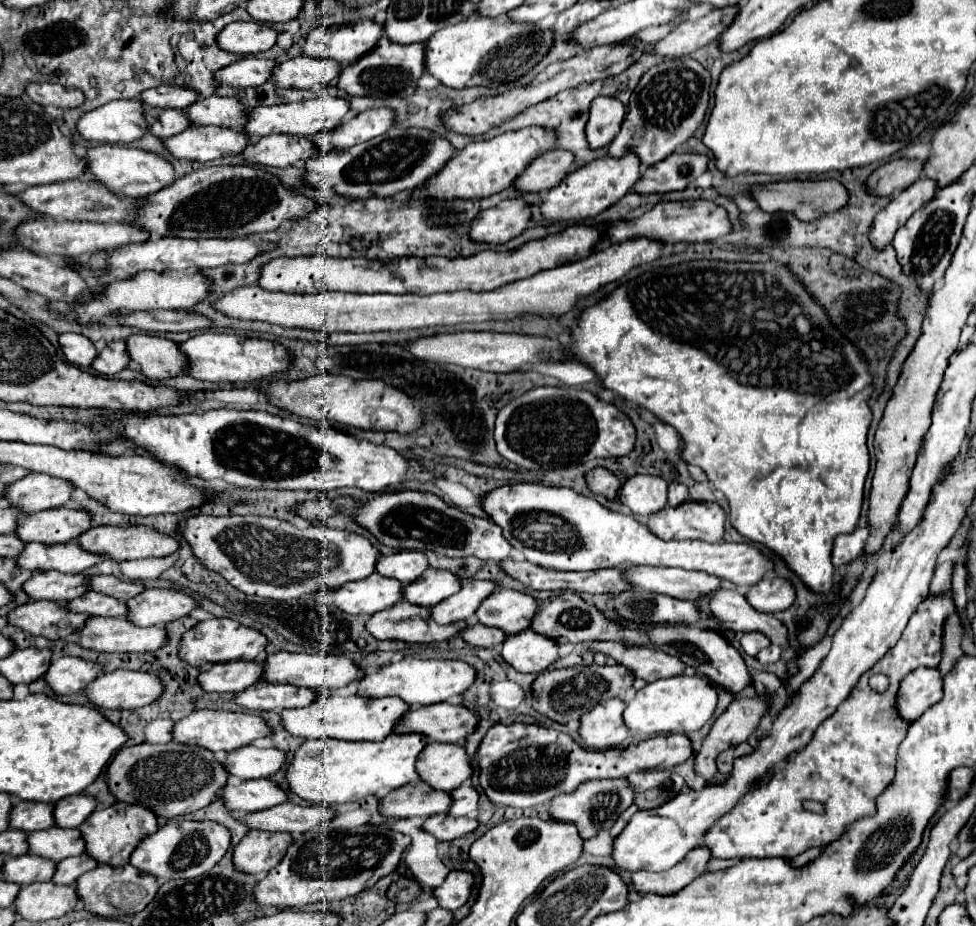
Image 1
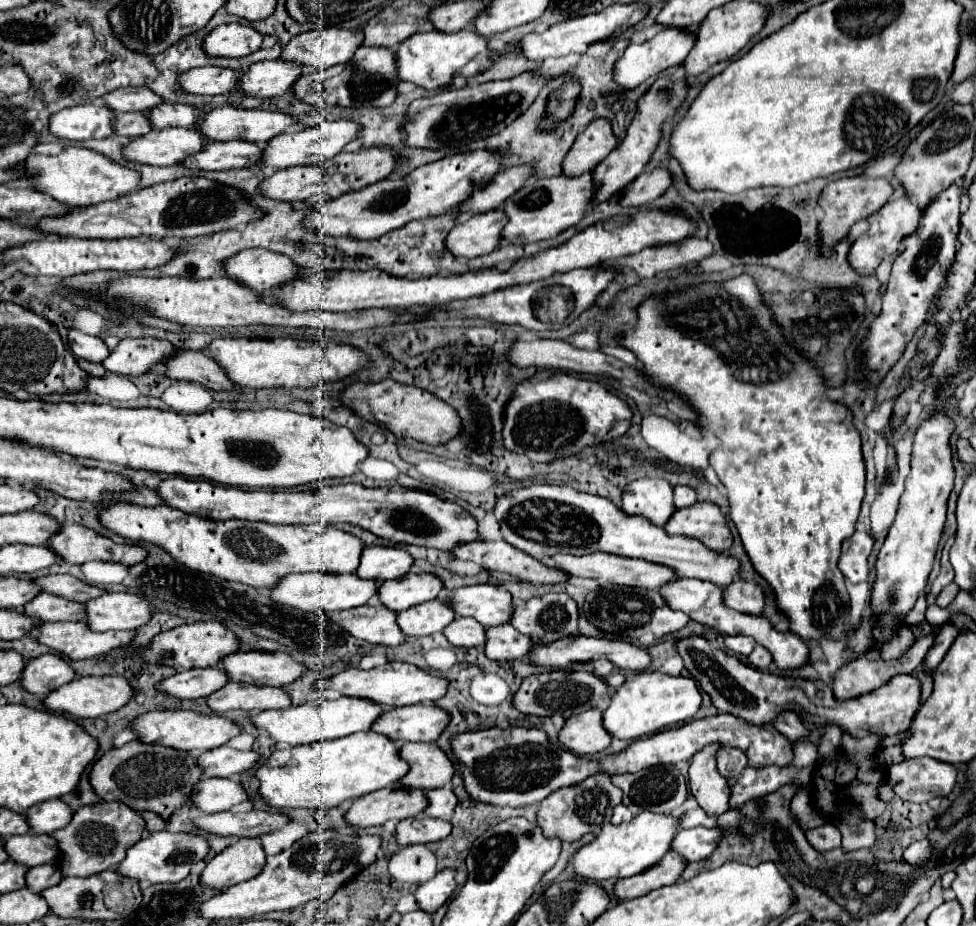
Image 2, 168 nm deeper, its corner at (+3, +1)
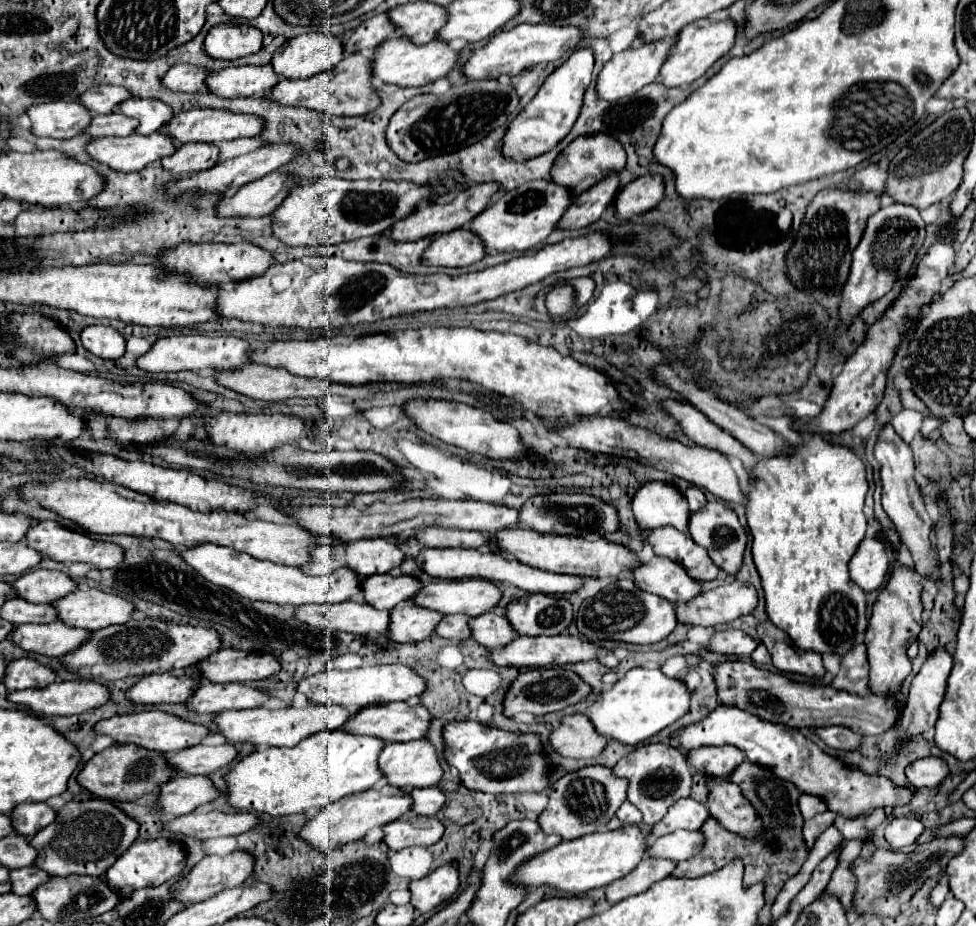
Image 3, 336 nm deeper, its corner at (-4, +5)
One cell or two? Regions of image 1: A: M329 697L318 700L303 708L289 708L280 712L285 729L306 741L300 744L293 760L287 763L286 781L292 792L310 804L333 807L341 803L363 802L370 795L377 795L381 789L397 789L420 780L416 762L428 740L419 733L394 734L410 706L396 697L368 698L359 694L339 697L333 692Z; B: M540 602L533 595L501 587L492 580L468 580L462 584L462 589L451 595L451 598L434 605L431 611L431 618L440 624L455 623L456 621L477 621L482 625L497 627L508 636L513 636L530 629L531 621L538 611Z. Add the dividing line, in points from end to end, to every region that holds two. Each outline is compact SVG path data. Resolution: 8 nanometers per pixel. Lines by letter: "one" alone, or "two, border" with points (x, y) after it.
A: two, border (394, 734), (376, 741), (339, 738), (306, 740)
B: two, border (501, 587), (478, 607), (474, 613), (475, 620)

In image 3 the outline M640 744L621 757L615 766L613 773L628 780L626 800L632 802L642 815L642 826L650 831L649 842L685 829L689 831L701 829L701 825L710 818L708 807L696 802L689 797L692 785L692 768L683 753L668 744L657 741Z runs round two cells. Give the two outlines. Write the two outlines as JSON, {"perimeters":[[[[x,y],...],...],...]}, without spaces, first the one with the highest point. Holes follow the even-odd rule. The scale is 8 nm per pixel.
{"perimeters":[[[[655,741],[640,744],[613,766],[614,774],[628,780],[626,800],[640,810],[642,826],[647,829],[666,817],[675,802],[689,797],[693,775],[688,759],[681,751],[660,741],[657,741],[658,744],[651,744],[653,742]]],[[[683,798],[668,810],[666,817],[648,828],[650,831],[649,842],[675,832],[675,830],[685,829],[689,831],[701,829],[701,825],[710,818],[708,807],[696,802],[693,798]]]]}

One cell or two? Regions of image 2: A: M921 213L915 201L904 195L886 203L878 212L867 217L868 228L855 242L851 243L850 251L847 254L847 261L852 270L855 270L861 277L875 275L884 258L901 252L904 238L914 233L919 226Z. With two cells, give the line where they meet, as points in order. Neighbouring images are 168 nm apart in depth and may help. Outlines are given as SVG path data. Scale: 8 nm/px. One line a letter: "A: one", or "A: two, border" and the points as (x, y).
A: one

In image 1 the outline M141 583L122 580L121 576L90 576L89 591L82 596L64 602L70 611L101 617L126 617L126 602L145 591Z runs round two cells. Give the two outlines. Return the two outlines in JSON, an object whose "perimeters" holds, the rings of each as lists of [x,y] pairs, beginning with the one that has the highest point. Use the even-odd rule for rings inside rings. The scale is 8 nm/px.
{"perimeters":[[[[109,574],[90,576],[89,590],[109,595],[119,601],[127,602],[140,595],[145,589],[141,583],[122,580],[121,576]]],[[[91,590],[71,601],[64,602],[64,605],[70,611],[91,616],[126,617],[129,614],[126,602]]]]}

